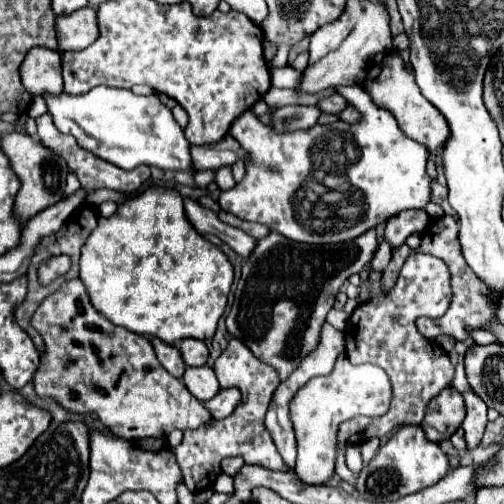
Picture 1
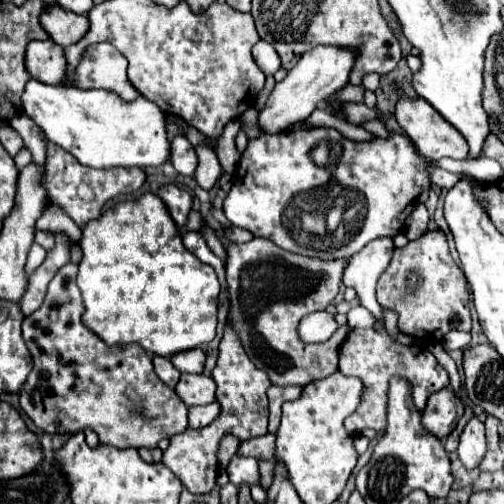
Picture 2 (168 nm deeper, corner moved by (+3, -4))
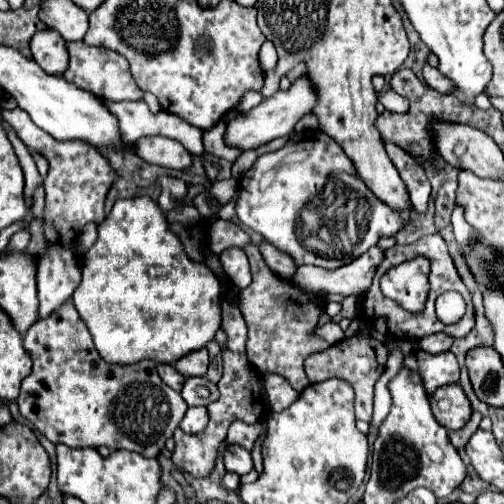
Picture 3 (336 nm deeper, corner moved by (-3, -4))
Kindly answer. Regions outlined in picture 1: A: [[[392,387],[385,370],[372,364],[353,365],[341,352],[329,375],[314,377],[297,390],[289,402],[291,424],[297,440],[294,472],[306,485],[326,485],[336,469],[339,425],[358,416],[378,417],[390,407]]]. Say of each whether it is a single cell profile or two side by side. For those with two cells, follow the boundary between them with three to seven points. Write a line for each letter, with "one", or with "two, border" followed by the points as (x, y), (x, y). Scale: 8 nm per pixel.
A: one

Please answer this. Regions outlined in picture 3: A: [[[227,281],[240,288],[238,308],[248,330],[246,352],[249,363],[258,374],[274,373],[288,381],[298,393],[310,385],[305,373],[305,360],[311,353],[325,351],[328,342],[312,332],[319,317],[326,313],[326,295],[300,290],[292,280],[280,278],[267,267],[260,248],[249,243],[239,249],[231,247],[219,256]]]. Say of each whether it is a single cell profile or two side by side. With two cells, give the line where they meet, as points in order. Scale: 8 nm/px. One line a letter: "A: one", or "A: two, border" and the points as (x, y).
A: two, border (243, 249), (248, 260), (251, 281), (241, 290)

